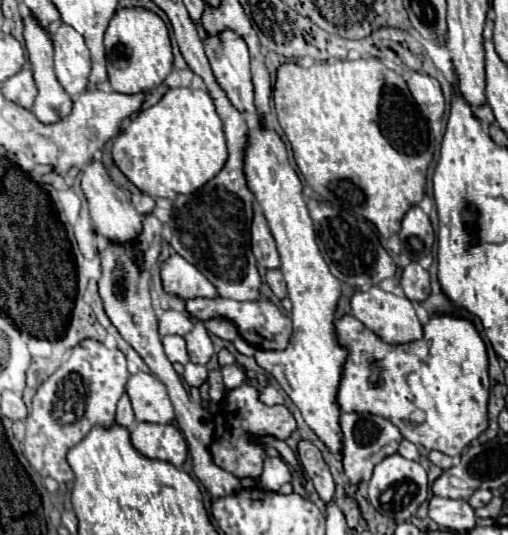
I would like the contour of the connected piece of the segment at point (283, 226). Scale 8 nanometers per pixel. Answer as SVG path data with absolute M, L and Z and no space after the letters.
M254 128L250 132L250 142L244 158L244 172L248 186L260 204L272 236L276 240L282 274L288 284L288 296L292 300L292 336L284 350L256 350L254 358L258 366L270 372L290 400L302 412L306 424L324 442L330 454L342 460L342 428L340 428L340 406L338 406L338 386L342 380L342 366L348 358L346 346L336 338L334 314L342 292L338 278L330 274L318 246L312 220L302 198L302 184L288 162L284 142L274 130Z

